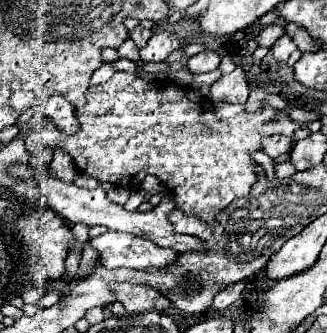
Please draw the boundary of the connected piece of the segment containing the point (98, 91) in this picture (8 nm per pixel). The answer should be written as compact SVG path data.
M115 72L107 82L99 86L89 86L85 96L87 104L81 110L77 110L79 132L71 136L63 134L55 126L53 118L43 118L43 122L33 126L25 138L29 154L35 156L45 148L61 148L75 160L79 172L85 172L101 182L111 182L115 186L137 186L145 180L147 174L157 176L173 194L177 208L181 208L187 216L197 216L207 226L215 226L215 216L223 212L235 198L247 196L251 186L259 180L259 164L255 164L253 154L259 150L263 152L261 140L271 134L291 136L297 128L301 128L293 124L287 114L283 114L277 108L271 108L269 104L263 104L259 112L241 112L235 118L219 122L215 118L213 104L199 90L175 86L169 82L145 82L127 72Z

